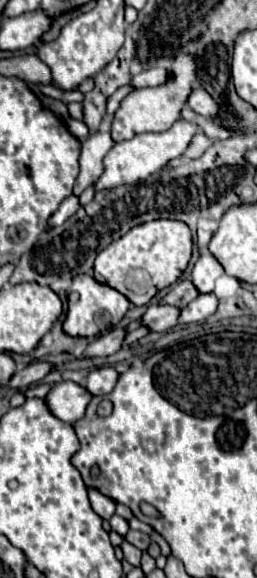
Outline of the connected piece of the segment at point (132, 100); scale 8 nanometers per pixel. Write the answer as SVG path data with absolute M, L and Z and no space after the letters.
M181 53L171 61L169 77L163 85L159 87L145 87L131 91L123 101L121 107L117 109L113 117L113 127L111 127L111 137L115 141L125 141L131 139L135 133L157 133L157 131L167 131L179 117L181 111L187 107L189 95L195 91L195 81L197 81L197 59L193 53Z

